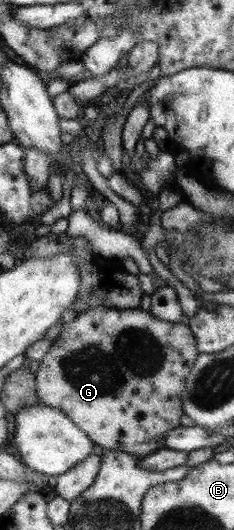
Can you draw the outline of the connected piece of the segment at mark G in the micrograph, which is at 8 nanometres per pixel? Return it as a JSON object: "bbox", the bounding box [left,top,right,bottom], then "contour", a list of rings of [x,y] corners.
{"bbox":[34,305,199,459],"contour":[[[98,305],[72,318],[53,340],[34,373],[39,400],[66,413],[103,449],[126,451],[142,459],[164,448],[166,433],[180,426],[179,419],[184,414],[180,395],[199,355],[192,329],[181,322],[158,319],[140,308],[118,310]]]}

